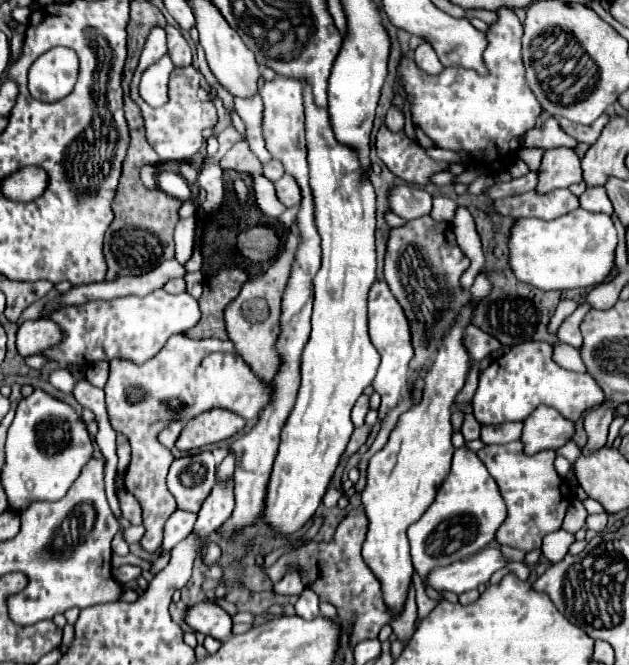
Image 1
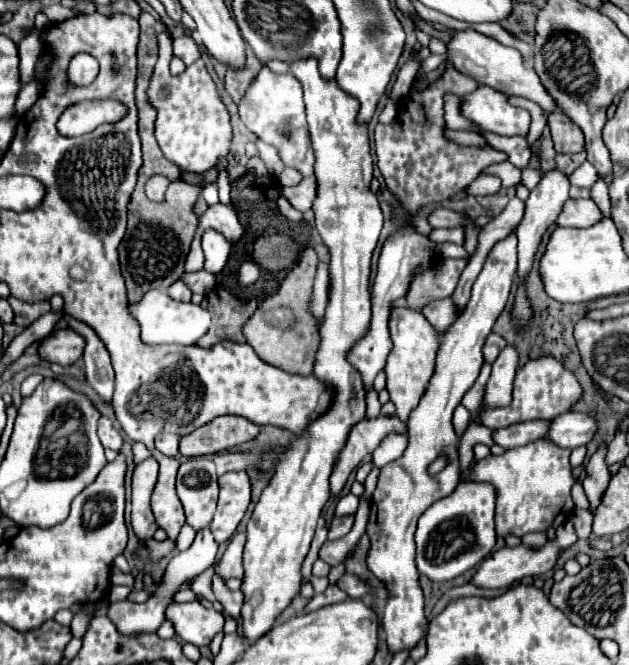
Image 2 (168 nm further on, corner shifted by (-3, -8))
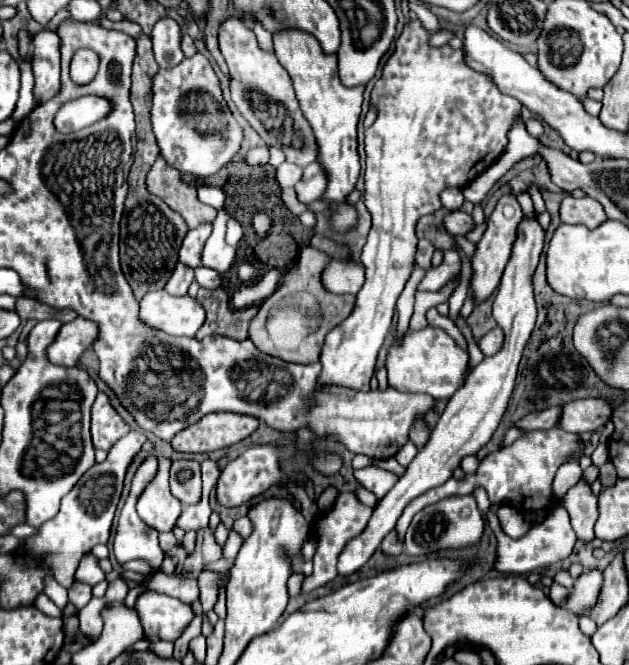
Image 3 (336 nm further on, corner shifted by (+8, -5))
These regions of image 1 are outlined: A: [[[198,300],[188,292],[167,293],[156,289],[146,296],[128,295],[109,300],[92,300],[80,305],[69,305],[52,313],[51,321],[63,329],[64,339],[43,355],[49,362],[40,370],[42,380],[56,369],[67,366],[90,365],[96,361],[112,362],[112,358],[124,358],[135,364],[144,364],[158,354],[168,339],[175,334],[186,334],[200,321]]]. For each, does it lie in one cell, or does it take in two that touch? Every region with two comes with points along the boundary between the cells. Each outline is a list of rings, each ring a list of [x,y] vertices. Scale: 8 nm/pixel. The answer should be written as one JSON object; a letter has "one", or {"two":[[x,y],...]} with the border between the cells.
{"A":"one"}

